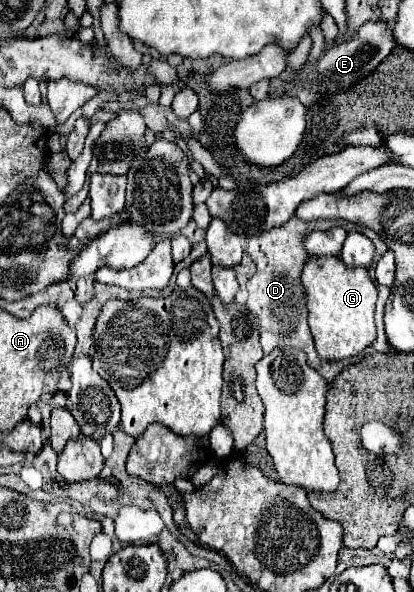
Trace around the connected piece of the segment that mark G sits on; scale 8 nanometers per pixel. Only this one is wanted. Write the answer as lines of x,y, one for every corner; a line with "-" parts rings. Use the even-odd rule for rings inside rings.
310,257
308,263
304,265
302,271
302,285
306,287
308,293
308,323
310,331
314,337
316,351
320,359
326,361
342,361
348,357
360,355
366,347
370,347
376,339
376,323
374,323
374,313
376,313
376,299
378,299
378,289
372,283
370,275
366,269
350,269
342,263
342,259
334,257

